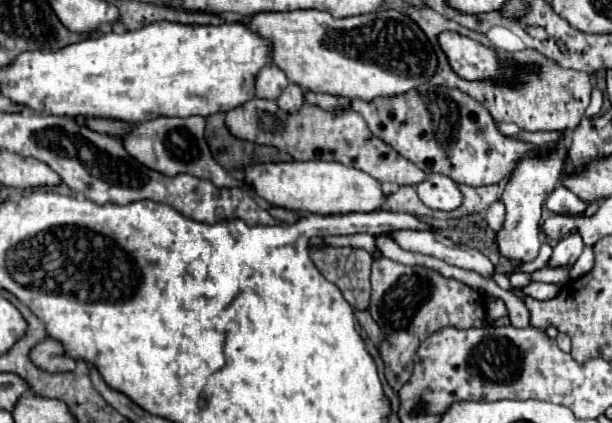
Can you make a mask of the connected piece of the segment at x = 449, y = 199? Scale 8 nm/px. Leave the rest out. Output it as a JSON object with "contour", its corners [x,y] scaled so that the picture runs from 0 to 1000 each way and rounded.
{"contour":[[[701,409],[691,433],[681,437],[688,475],[704,494],[737,499],[753,485],[753,452],[747,433],[721,409]]]}

